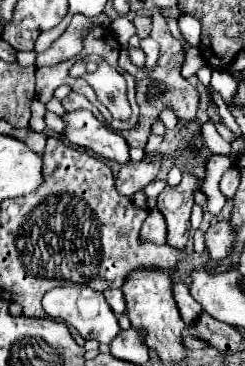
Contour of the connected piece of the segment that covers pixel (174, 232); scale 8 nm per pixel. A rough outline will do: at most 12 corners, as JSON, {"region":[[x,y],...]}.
{"region":[[183,173],[165,187],[157,209],[167,221],[167,243],[183,249],[197,177]]}

